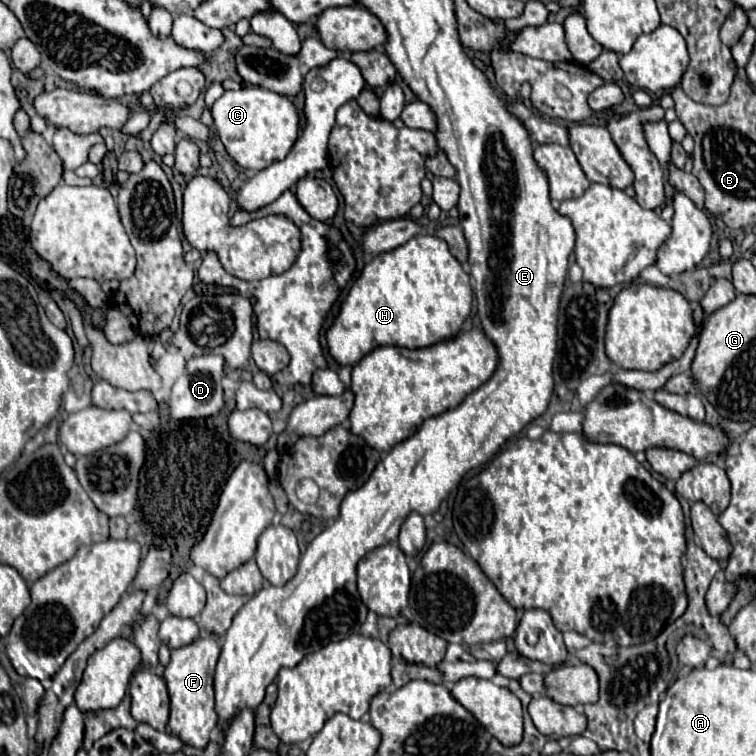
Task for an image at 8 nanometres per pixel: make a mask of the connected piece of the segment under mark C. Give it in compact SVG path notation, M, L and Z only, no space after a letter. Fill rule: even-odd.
M254 85L226 91L212 105L212 117L230 157L250 171L262 171L274 161L282 161L290 153L300 131L300 111L296 105L284 95Z

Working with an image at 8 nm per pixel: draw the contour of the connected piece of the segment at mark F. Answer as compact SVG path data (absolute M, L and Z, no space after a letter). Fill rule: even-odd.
M214 635L198 637L190 645L174 649L172 659L164 671L172 707L168 731L192 747L206 747L210 733L218 725L218 713L214 709L214 667L220 657L220 649L222 647Z

